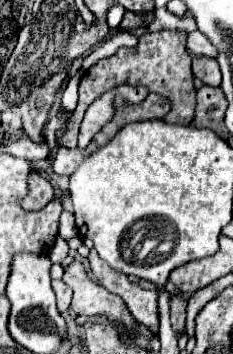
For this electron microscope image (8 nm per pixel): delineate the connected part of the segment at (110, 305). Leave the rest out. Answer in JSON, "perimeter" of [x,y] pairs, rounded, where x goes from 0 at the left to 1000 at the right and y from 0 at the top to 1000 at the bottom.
{"perimeter":[[[322,734],[313,746],[296,746],[279,757],[270,797],[313,814],[305,876],[322,887],[365,887],[365,893],[451,887],[468,904],[536,915],[545,932],[562,944],[579,944],[588,904],[562,893],[536,853],[511,836],[476,831],[459,814],[399,797],[373,780],[373,768],[365,768],[365,757],[356,757],[356,746],[339,734]]]}

